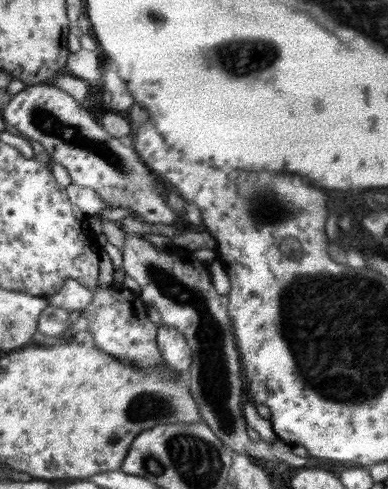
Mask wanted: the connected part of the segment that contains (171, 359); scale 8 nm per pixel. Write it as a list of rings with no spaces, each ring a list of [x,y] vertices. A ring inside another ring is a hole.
[[[160,325],[157,332],[157,347],[161,352],[163,362],[183,375],[187,375],[192,365],[190,345],[184,336],[174,328]]]

